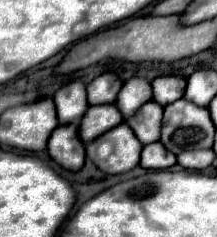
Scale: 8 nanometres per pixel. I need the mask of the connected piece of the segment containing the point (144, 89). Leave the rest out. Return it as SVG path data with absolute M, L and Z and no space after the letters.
M133 77L127 83L123 83L119 95L117 95L117 109L123 115L123 121L129 119L129 115L133 115L141 105L145 105L147 101L151 101L151 83L147 79L141 77Z

